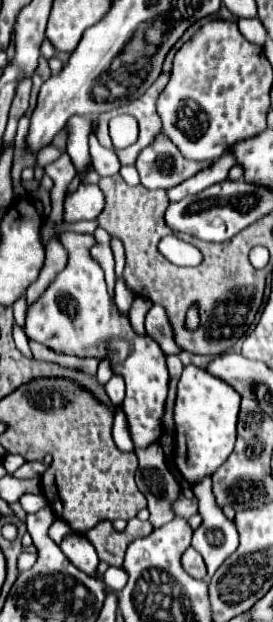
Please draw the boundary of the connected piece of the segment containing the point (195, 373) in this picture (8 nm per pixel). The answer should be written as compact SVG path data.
M194 365L184 367L178 381L178 393L174 403L176 425L176 455L174 465L182 477L196 487L204 477L212 477L216 469L228 459L236 443L236 423L240 411L240 395L218 377Z

